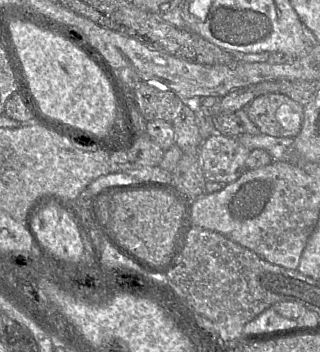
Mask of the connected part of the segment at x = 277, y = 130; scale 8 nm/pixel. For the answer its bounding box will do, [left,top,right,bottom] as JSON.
[242,93,303,138]

